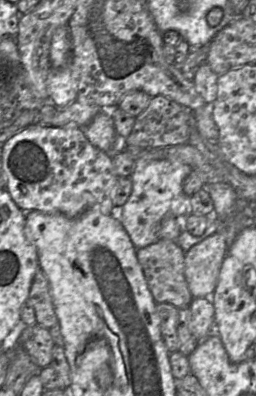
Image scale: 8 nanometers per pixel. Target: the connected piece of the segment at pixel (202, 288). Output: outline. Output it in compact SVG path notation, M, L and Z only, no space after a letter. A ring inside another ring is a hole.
M223 226L194 245L184 256L184 274L193 298L205 298L216 288L220 268L227 253Z

